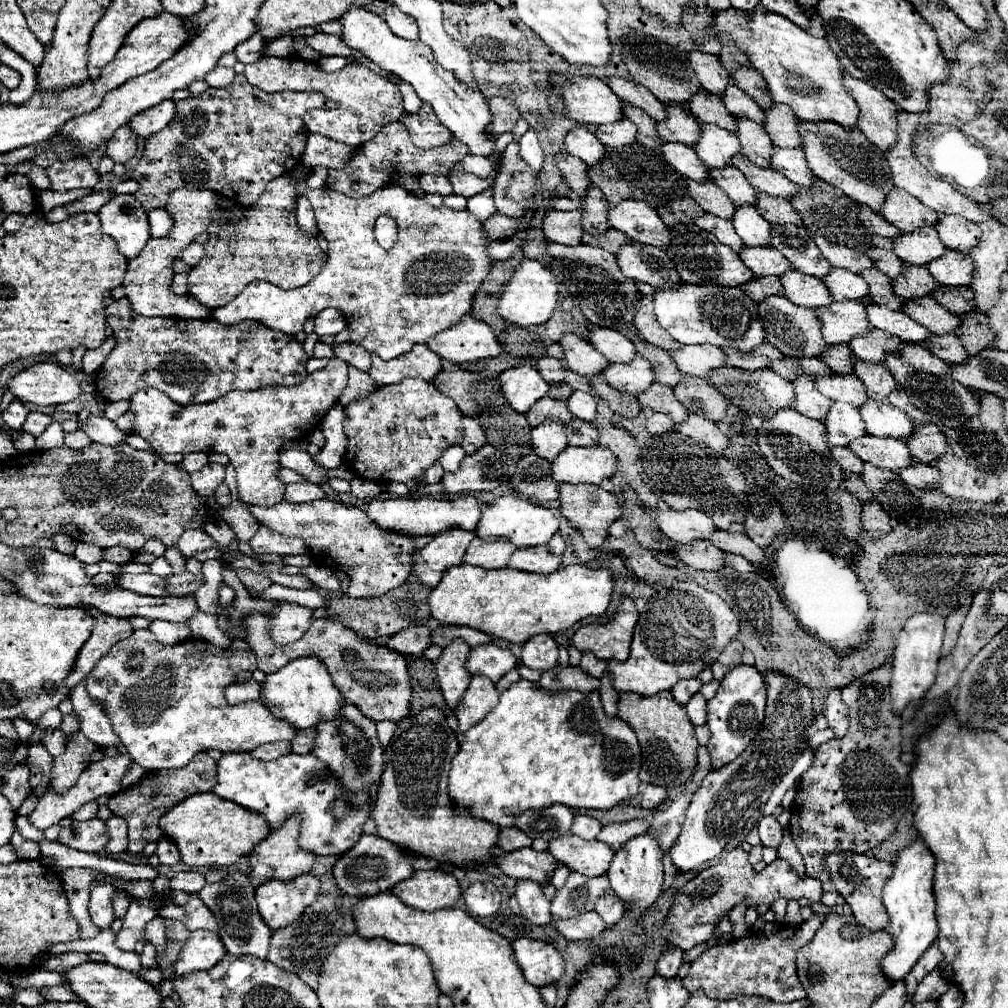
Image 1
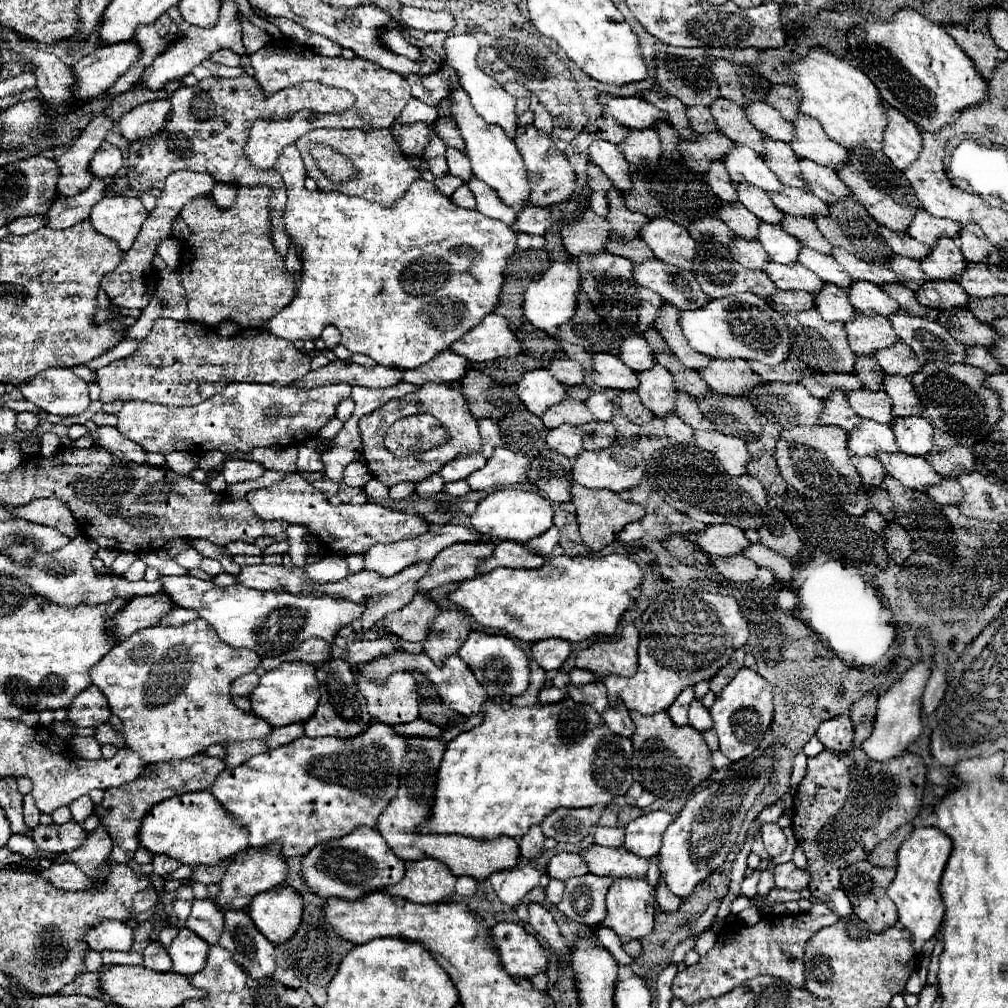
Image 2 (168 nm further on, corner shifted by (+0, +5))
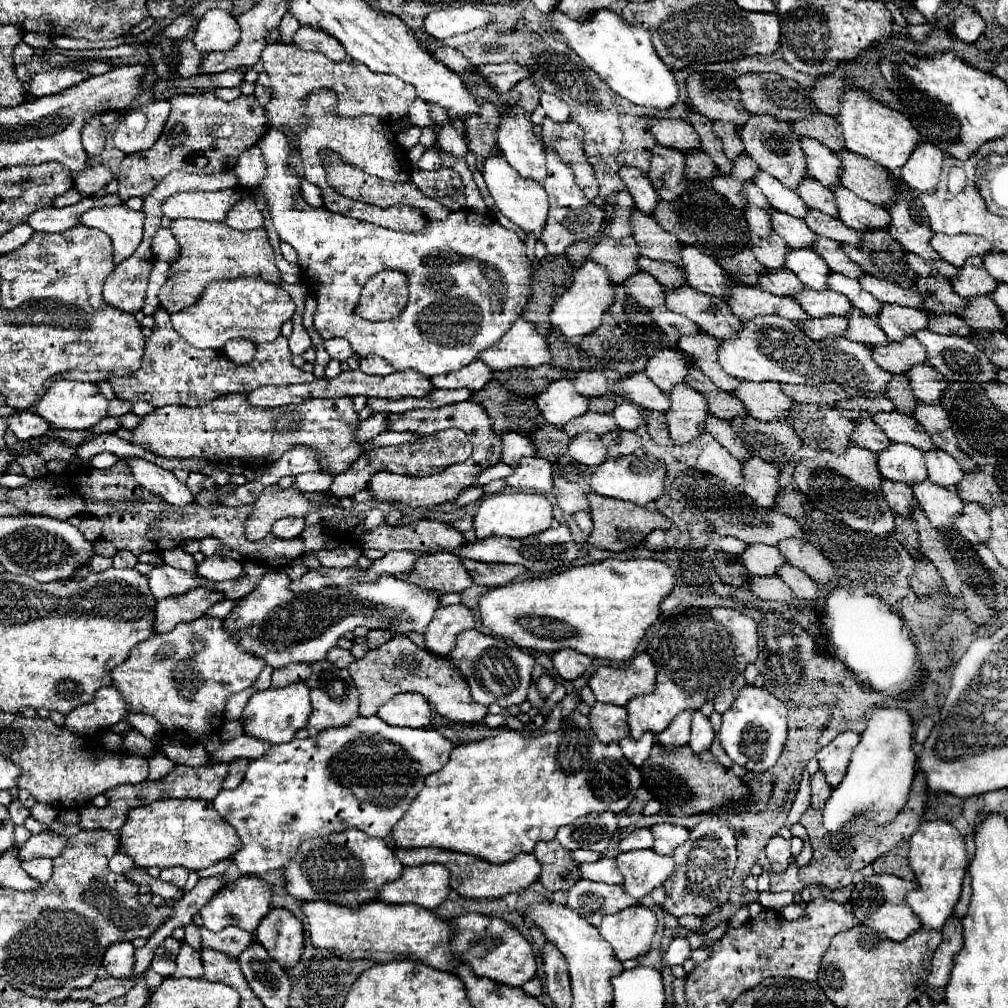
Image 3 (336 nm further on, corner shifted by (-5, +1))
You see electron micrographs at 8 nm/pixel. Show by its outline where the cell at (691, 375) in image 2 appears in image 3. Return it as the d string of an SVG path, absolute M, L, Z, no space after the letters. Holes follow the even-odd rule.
M718 390L718 394L714 396L708 396L708 406L710 406L710 414L722 420L748 416L744 404L738 398L734 398L734 394L728 394L724 390Z

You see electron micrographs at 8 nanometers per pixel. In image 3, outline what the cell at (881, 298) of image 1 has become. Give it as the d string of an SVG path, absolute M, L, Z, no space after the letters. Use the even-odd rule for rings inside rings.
M930 316L930 326L932 332L938 334L958 334L958 336L970 336L972 328L962 320L962 318L954 318L954 316Z

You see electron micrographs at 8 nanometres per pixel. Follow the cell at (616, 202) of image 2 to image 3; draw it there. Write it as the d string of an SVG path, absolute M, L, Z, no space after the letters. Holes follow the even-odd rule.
M640 210L632 212L630 222L634 226L634 240L640 246L642 256L682 266L682 246L674 234L666 232L652 216L642 214Z

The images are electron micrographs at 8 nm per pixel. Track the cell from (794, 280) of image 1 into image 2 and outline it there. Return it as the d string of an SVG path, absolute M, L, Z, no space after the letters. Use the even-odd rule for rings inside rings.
M823 284L819 294L813 294L815 310L829 322L849 322L853 318L855 308L851 306L843 288L833 284Z

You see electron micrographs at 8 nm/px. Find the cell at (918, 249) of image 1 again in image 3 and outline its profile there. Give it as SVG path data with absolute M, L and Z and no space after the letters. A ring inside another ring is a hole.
M968 258L964 268L960 268L958 278L952 280L952 288L956 294L960 294L964 300L974 298L974 296L990 296L992 290L996 290L998 280L984 270L984 260L978 258Z

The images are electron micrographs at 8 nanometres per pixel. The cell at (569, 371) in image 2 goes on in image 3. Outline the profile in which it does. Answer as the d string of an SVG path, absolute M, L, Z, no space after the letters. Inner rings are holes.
M588 370L588 372L578 372L578 376L574 378L574 386L580 394L584 394L586 398L596 398L596 396L604 396L610 392L610 382L608 378L598 372L598 370Z

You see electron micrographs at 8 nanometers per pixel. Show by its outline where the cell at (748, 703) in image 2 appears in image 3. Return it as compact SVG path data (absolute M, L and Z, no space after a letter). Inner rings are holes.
M744 686L740 690L732 708L722 714L722 728L718 732L722 748L732 758L732 762L750 772L770 770L784 750L786 736L786 706L778 698L774 698L766 688L756 686Z

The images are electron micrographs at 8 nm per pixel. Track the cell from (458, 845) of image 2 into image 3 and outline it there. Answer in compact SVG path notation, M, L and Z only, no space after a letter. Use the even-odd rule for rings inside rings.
M394 848L398 860L404 866L420 866L420 864L442 864L450 870L450 888L464 898L504 898L508 894L520 892L530 884L538 882L540 878L540 862L534 854L518 854L518 858L506 864L490 864L486 860L458 854L458 852L444 852L436 848L418 848L418 850L398 850Z

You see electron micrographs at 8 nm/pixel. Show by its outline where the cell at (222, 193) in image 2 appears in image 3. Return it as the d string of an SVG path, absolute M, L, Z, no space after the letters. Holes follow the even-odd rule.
M244 198L228 212L226 224L234 230L256 230L256 228L264 226L264 216L256 208L254 200Z

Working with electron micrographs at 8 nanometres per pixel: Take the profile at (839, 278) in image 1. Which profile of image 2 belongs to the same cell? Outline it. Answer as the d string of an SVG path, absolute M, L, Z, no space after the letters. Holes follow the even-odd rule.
M851 282L851 286L847 288L847 296L851 298L851 304L855 306L855 310L861 310L863 314L891 314L899 310L899 304L885 294L877 284L871 282Z

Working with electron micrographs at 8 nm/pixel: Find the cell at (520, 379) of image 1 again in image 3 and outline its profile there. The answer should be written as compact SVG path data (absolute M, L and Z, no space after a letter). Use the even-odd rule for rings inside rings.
M556 380L536 396L536 404L544 418L554 426L564 426L572 418L578 418L588 412L588 398L576 392L572 380Z

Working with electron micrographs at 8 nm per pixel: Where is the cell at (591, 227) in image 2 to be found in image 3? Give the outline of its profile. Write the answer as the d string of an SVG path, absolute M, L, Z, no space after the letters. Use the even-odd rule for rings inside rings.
M602 238L590 252L590 260L606 266L614 284L624 284L632 274L640 270L638 266L640 250L634 238L624 238L620 244L612 238Z

